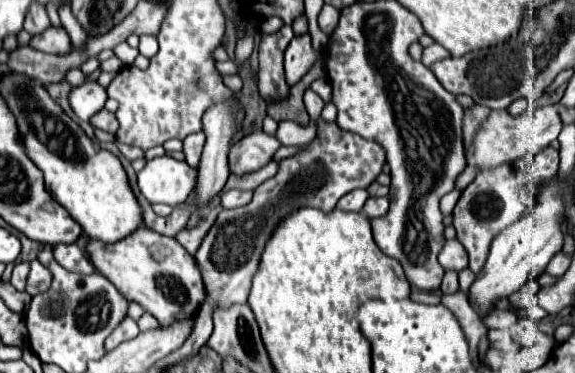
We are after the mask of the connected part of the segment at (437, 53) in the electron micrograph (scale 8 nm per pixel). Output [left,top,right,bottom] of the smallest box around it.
[422,42,450,66]

